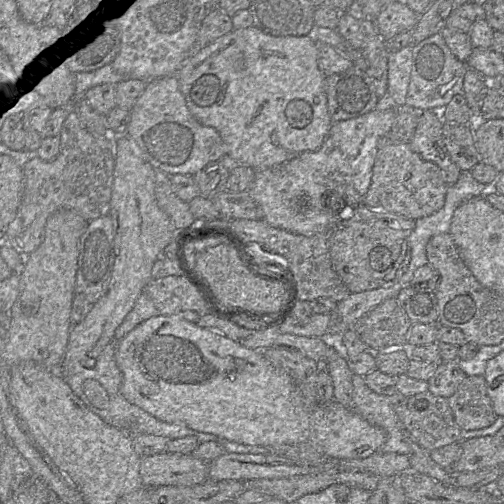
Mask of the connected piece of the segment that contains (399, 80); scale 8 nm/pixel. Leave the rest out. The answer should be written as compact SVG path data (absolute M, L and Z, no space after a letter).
M406 46L397 52L388 51L387 93L396 107L405 107L411 70L412 46Z

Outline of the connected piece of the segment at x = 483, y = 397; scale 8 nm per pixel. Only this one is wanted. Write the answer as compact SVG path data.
M467 376L447 399L454 421L461 431L487 428L498 417L489 398L484 376Z

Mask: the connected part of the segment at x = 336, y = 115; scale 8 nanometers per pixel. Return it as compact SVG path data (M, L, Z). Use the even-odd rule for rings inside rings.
M355 65L326 77L326 95L333 122L368 113L376 109L379 100L372 79Z

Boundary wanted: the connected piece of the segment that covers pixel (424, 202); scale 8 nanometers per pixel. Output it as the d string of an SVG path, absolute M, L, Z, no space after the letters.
M388 134L379 145L371 183L362 204L374 210L384 210L417 220L443 207L448 186L442 170L435 163L423 160L411 150L408 143L391 141Z

